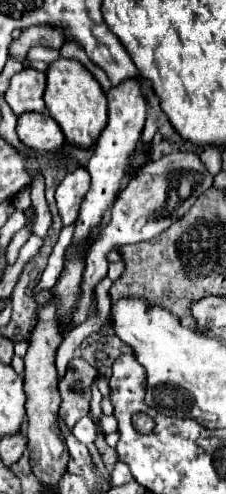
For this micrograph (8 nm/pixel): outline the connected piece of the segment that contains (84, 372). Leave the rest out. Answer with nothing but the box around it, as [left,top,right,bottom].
[59,356,99,428]

